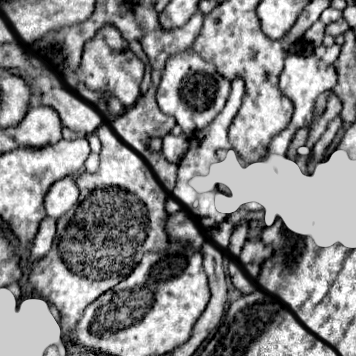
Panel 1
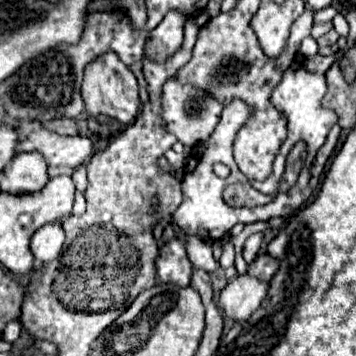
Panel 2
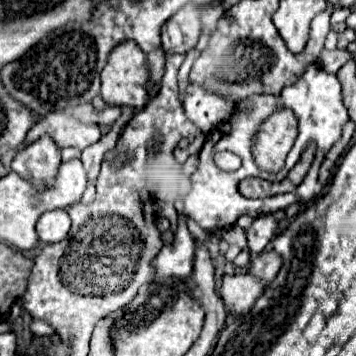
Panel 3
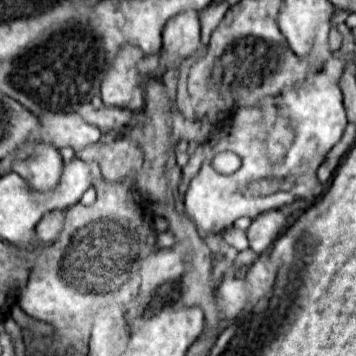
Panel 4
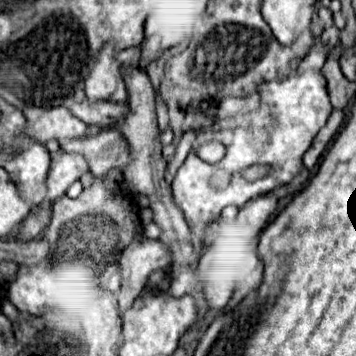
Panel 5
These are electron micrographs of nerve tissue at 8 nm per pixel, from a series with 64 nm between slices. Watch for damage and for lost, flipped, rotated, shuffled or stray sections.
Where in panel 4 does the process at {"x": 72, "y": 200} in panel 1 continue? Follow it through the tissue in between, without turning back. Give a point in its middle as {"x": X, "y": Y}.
{"x": 50, "y": 226}

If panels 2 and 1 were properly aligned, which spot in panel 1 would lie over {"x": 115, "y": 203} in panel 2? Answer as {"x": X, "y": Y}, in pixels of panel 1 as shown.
{"x": 126, "y": 168}

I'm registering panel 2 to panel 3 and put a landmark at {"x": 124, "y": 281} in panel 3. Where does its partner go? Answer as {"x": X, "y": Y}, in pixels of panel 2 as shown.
{"x": 118, "y": 296}

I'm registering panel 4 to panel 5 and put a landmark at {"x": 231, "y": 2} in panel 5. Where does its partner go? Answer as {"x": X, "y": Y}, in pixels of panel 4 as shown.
{"x": 250, "y": 14}

